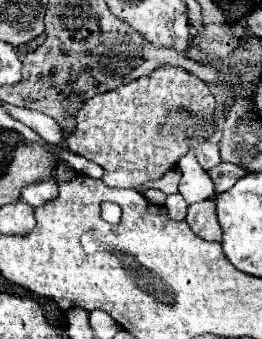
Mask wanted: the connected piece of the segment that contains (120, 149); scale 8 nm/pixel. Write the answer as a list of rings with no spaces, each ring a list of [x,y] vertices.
[[[160,65],[150,75],[88,99],[76,115],[78,127],[70,133],[66,145],[70,151],[98,163],[104,169],[102,179],[106,185],[138,189],[174,169],[176,161],[188,151],[184,137],[158,135],[158,125],[164,121],[166,113],[178,107],[212,117],[214,97],[208,85],[196,75],[184,69],[174,69],[172,65]]]

